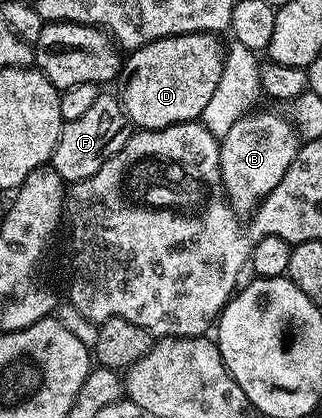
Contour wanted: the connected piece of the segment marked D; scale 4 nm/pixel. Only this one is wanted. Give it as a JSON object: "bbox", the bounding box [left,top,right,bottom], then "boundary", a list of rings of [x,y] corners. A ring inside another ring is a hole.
{"bbox":[115,34,223,131],"boundary":[[[172,34],[139,47],[122,61],[115,97],[138,131],[200,119],[222,75],[223,46],[216,40],[210,34]]]}

